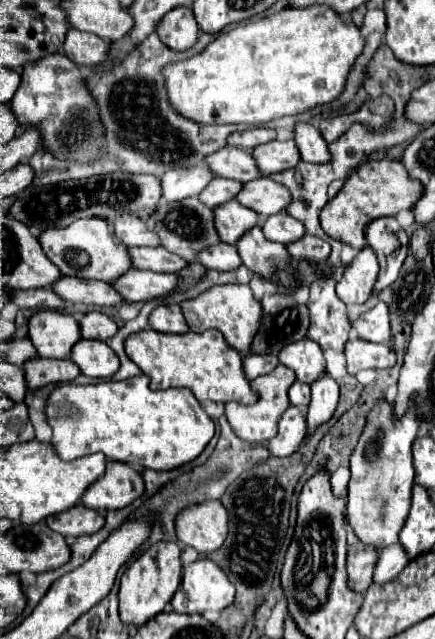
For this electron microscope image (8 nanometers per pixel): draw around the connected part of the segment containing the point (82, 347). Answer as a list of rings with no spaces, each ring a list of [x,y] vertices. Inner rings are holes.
[[[80,340],[70,354],[72,362],[76,362],[82,374],[90,378],[110,378],[118,372],[120,360],[114,350],[106,342]]]

